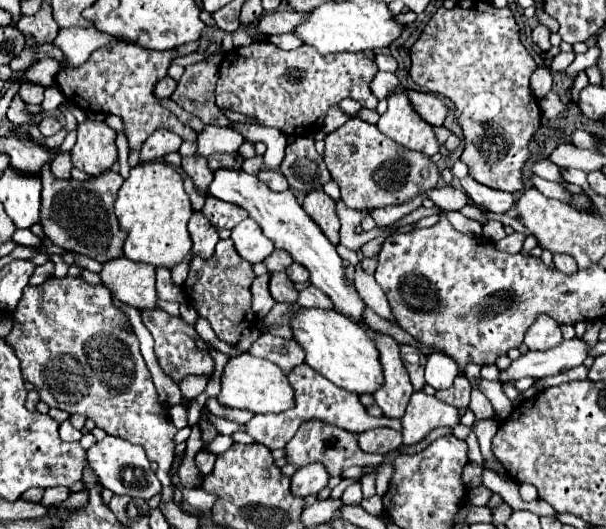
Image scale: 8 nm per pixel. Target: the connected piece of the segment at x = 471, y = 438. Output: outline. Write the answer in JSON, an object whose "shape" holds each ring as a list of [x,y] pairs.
{"shape":[[[469,433],[465,441],[468,445],[469,461],[471,461],[471,463],[479,463],[479,465],[483,465],[483,456],[481,454],[478,439],[475,433]]]}

